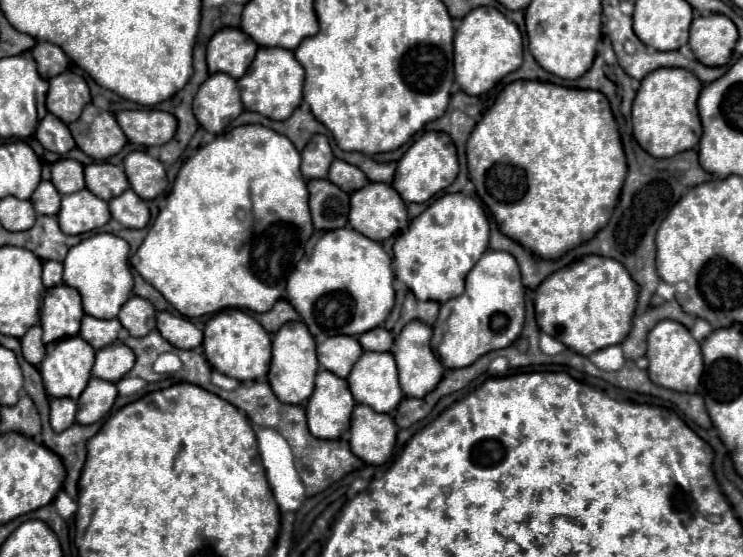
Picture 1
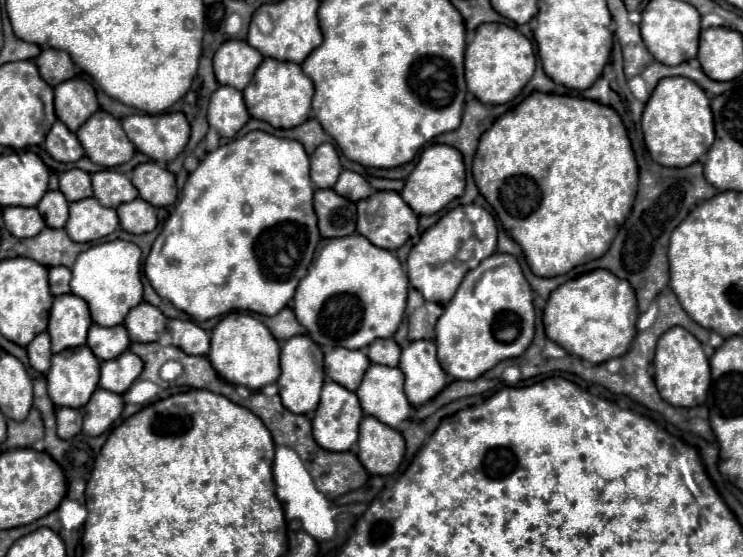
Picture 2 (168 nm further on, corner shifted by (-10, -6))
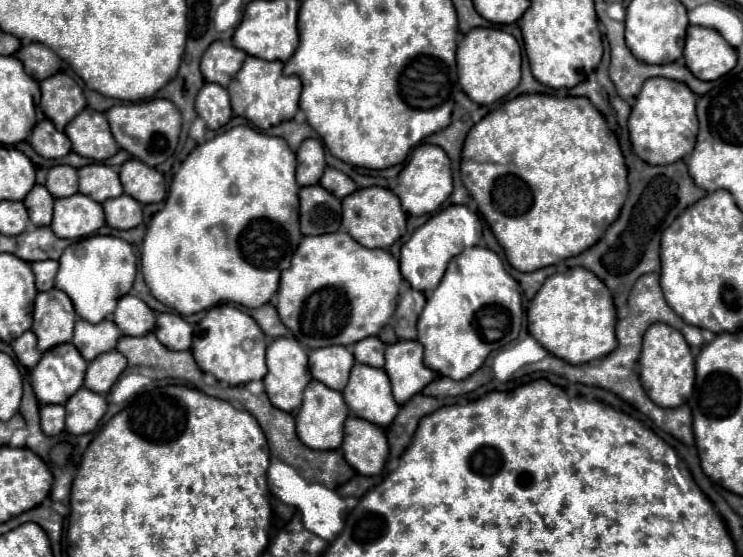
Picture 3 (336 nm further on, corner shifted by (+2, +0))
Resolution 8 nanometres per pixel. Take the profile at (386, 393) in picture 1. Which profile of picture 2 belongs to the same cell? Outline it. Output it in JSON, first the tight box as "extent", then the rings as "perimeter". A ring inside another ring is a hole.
{"extent":[356,364,412,428],"perimeter":[[[370,364],[356,396],[368,416],[384,420],[390,428],[408,420],[412,410],[408,398],[404,396],[404,374],[400,368]]]}

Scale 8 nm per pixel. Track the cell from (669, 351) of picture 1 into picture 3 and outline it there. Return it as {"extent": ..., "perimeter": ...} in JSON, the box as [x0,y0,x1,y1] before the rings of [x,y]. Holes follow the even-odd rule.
{"extent":[640,322,694,408],"perimeter":[[[664,322],[652,324],[644,334],[640,354],[640,380],[646,394],[664,408],[680,406],[694,390],[694,356],[684,336]]]}

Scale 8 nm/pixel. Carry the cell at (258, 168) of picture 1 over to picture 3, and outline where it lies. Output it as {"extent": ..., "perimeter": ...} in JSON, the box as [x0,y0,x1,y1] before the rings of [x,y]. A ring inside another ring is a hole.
{"extent":[140,126,302,316],"perimeter":[[[234,126],[228,132],[214,136],[212,140],[208,140],[204,144],[198,144],[188,154],[188,158],[182,162],[182,168],[174,174],[168,198],[164,202],[164,208],[152,216],[148,230],[146,230],[146,236],[144,236],[140,262],[142,262],[144,280],[146,280],[152,296],[182,316],[190,316],[190,314],[208,310],[208,308],[222,304],[222,302],[234,302],[234,304],[240,304],[244,308],[260,308],[262,304],[270,302],[270,298],[278,292],[282,270],[288,268],[288,262],[292,260],[292,254],[296,252],[296,246],[302,240],[300,220],[298,220],[298,208],[300,208],[298,206],[298,190],[300,190],[300,186],[294,178],[294,170],[296,170],[296,156],[290,150],[290,146],[286,144],[286,140],[278,138],[278,136],[268,136],[268,134],[256,132],[250,126]]]}

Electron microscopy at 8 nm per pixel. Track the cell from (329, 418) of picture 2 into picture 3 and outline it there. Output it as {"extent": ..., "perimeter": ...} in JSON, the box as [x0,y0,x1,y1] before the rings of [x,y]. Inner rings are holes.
{"extent":[296,380,348,450],"perimeter":[[[312,380],[304,390],[304,402],[296,416],[298,438],[314,450],[338,450],[344,438],[344,420],[348,418],[348,406],[338,390],[324,386],[318,380]]]}

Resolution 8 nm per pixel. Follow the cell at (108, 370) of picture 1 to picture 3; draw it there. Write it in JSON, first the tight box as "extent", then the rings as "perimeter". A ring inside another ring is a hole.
{"extent":[84,350,126,394],"perimeter":[[[110,350],[88,362],[84,386],[98,394],[108,394],[112,384],[120,378],[126,368],[126,358],[118,350]]]}

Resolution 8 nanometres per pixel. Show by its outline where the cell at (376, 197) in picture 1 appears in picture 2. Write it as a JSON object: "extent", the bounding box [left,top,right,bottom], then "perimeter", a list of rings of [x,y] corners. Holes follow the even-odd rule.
{"extent":[356,192,416,250],"perimeter":[[[374,192],[358,202],[356,230],[380,248],[398,250],[412,236],[410,226],[416,220],[398,192]]]}

